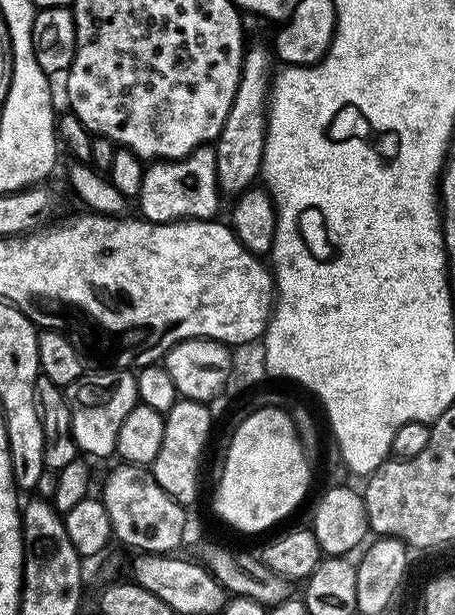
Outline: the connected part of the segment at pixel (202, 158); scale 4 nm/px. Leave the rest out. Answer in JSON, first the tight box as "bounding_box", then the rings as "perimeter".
{"bounding_box":[136,145,220,222],"perimeter":[[[213,145],[201,146],[183,158],[154,160],[142,171],[136,199],[141,217],[147,222],[180,222],[187,218],[213,219],[220,191],[216,180],[216,152]]]}

